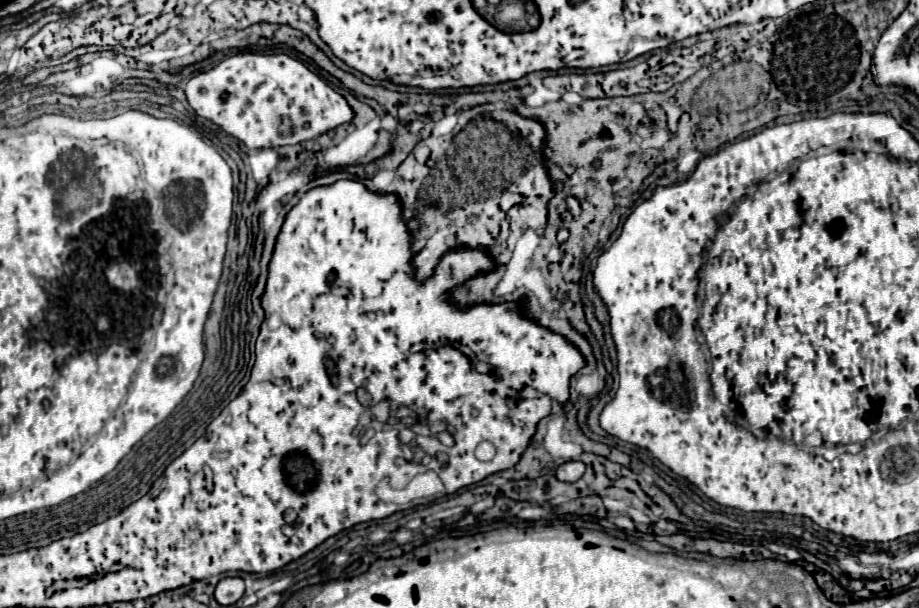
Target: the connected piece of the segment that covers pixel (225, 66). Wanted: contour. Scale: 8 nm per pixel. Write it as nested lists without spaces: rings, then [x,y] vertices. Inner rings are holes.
[[[239,52],[210,72],[188,80],[184,92],[198,116],[214,122],[248,148],[276,148],[312,140],[342,122],[350,122],[354,116],[338,92],[324,84],[300,60],[286,54]]]

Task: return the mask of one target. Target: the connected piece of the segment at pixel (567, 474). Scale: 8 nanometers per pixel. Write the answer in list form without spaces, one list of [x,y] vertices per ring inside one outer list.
[[[572,460],[572,462],[566,462],[566,464],[558,466],[556,478],[562,480],[562,482],[576,482],[576,480],[580,480],[584,476],[584,470],[586,470],[584,462],[574,462]]]

